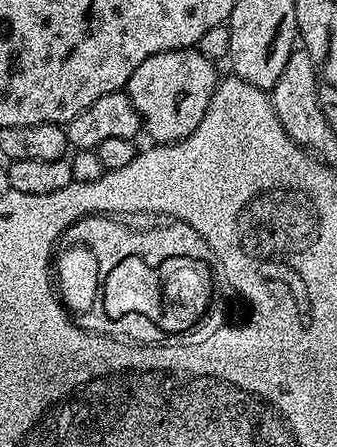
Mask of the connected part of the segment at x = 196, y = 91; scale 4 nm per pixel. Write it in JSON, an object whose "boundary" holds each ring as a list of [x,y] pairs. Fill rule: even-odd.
{"boundary":[[[195,48],[187,50],[171,50],[162,52],[158,56],[150,56],[150,60],[142,60],[138,68],[134,68],[134,76],[130,76],[126,87],[128,98],[134,104],[134,108],[140,113],[140,125],[145,135],[152,137],[156,144],[166,142],[181,142],[198,124],[202,124],[202,116],[206,116],[206,108],[216,91],[218,81],[217,63],[202,56]]]}

